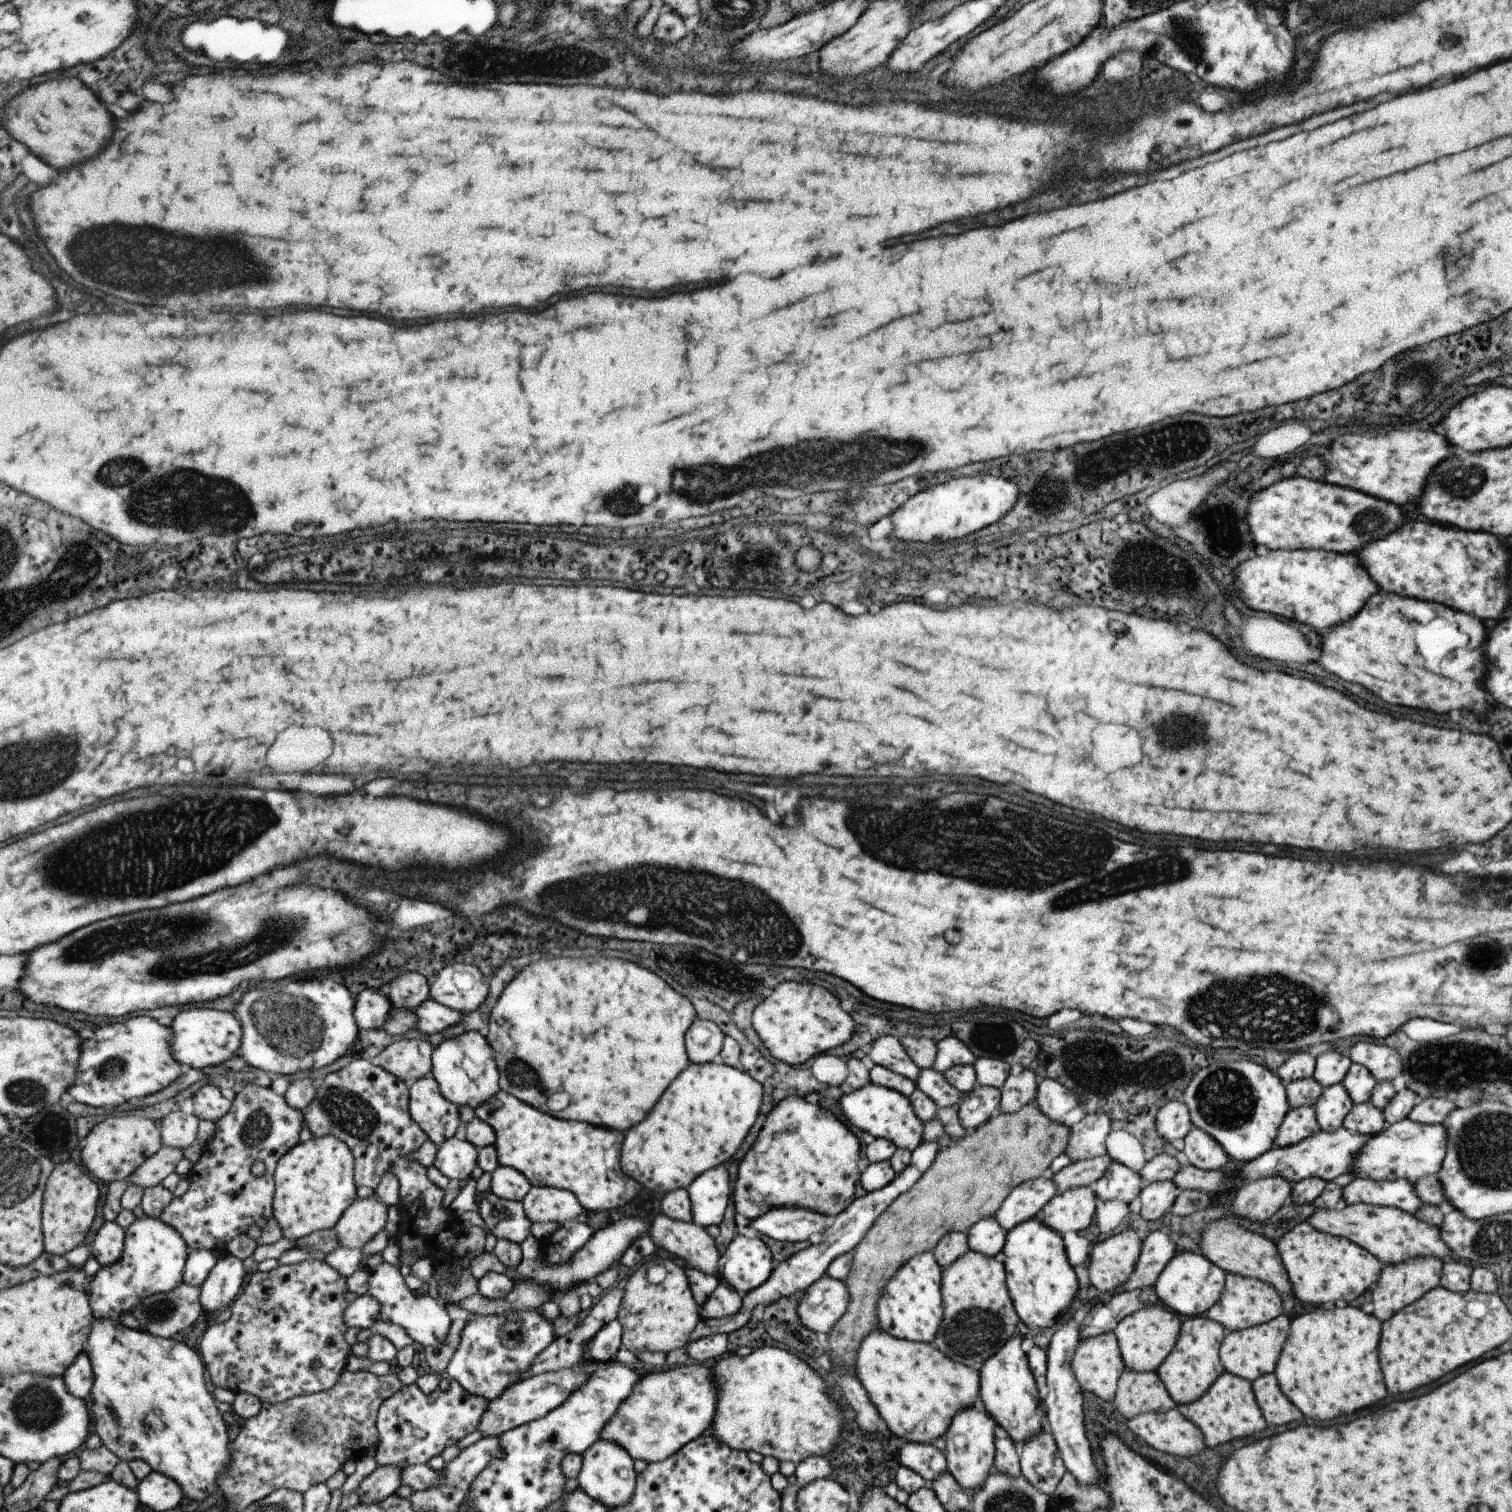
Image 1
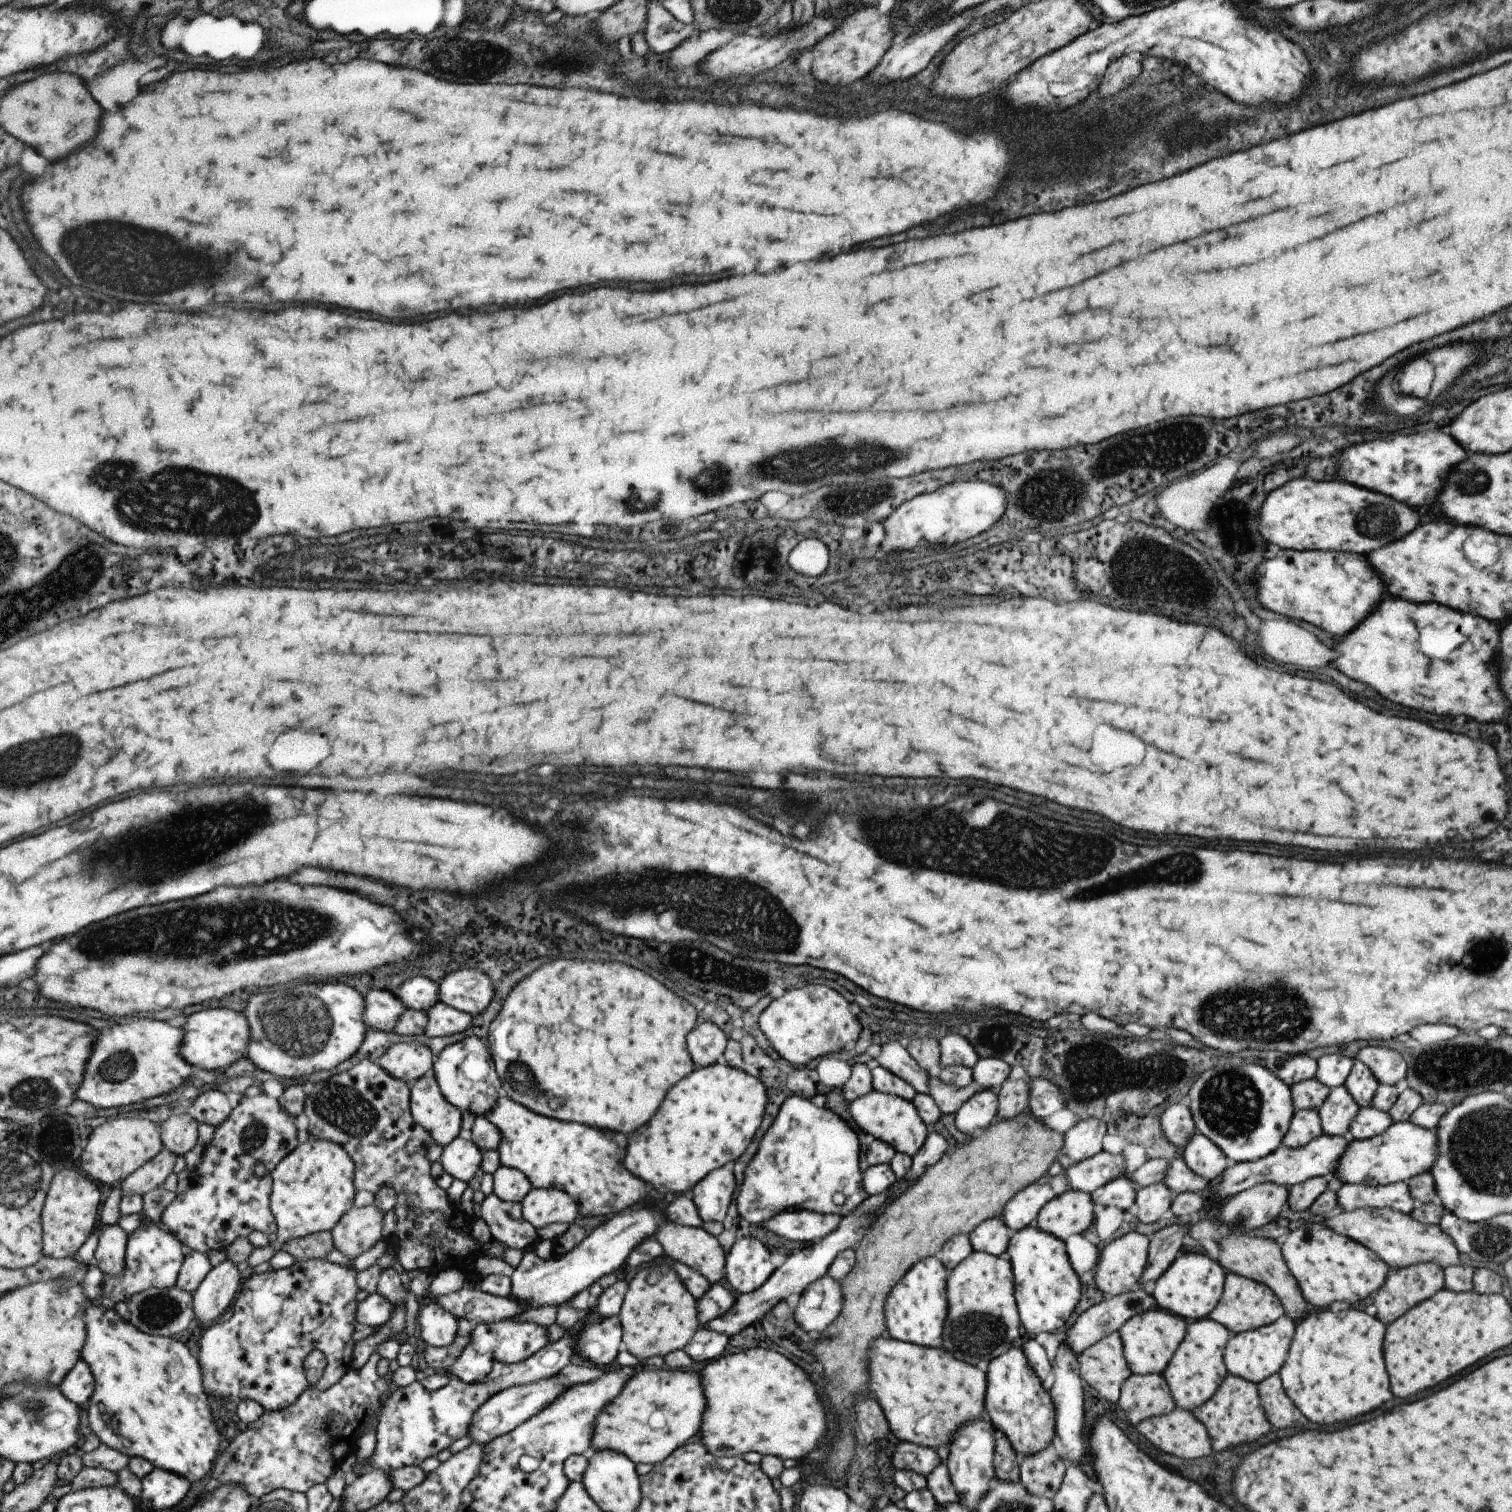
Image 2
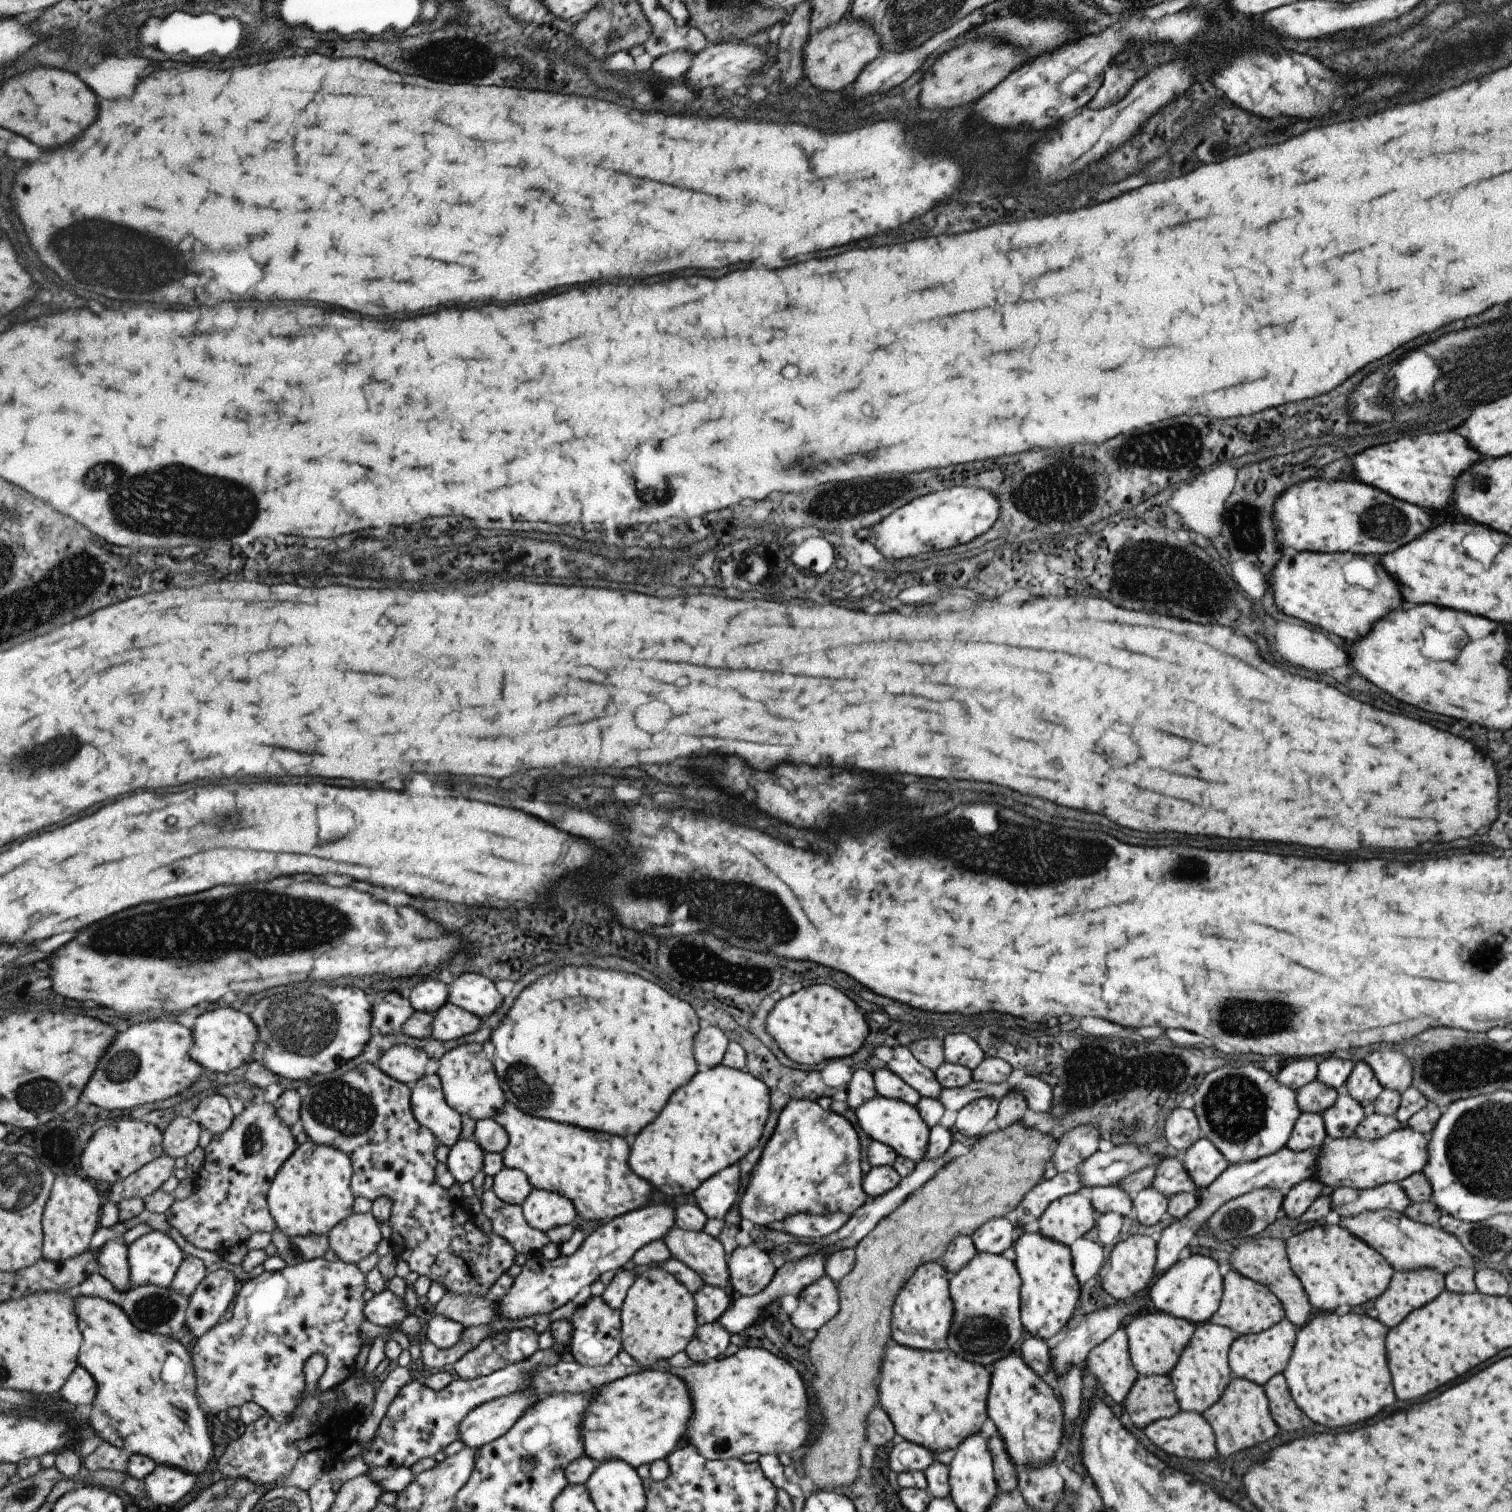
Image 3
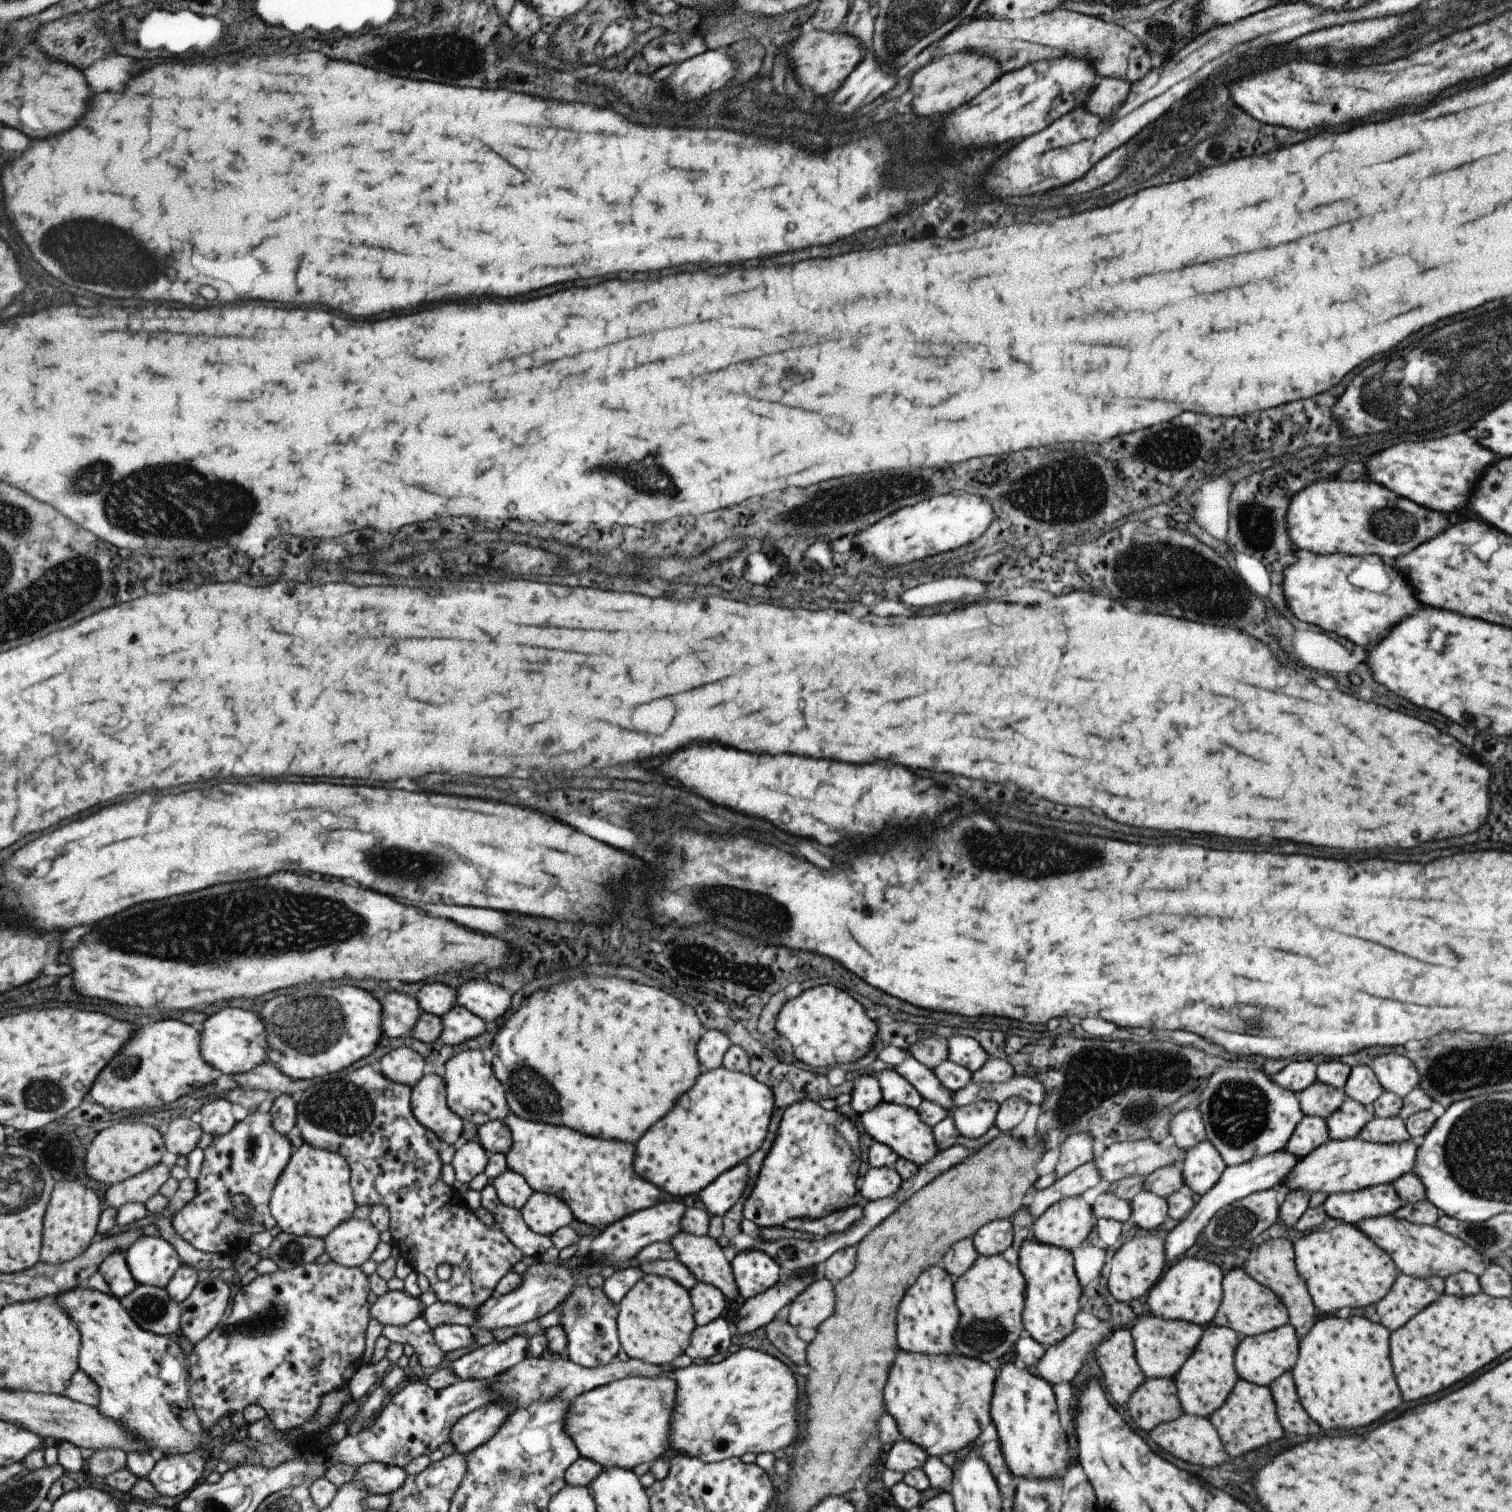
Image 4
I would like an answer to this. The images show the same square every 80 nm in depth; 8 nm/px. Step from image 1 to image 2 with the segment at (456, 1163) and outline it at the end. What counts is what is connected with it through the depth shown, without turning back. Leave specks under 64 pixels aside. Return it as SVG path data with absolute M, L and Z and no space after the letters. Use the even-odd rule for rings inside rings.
M455 1137L442 1147L439 1163L451 1178L468 1183L477 1172L477 1168L480 1168L480 1154L481 1151L471 1140Z

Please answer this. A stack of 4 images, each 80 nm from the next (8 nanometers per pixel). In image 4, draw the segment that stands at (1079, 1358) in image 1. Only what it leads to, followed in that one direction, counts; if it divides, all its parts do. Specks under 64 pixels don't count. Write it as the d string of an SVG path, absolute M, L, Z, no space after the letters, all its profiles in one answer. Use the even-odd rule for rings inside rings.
M1128 1328L1113 1330L1094 1350L1094 1358L1103 1376L1103 1389L1115 1406L1126 1405L1131 1392L1143 1382Z

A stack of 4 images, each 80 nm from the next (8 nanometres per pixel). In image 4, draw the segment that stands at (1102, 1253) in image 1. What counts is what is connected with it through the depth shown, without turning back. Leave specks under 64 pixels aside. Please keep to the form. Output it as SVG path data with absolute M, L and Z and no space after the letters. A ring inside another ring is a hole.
M1149 1234L1131 1238L1117 1247L1106 1269L1106 1286L1114 1300L1130 1303L1144 1296L1164 1273L1167 1264L1163 1258L1162 1240Z

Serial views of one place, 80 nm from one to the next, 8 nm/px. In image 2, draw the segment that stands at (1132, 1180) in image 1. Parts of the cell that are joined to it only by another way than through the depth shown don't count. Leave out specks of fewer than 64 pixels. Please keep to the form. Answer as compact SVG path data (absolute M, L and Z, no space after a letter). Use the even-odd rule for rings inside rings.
M1126 1176L1105 1183L1088 1193L1094 1206L1114 1206L1125 1212L1133 1204L1136 1193L1134 1184Z

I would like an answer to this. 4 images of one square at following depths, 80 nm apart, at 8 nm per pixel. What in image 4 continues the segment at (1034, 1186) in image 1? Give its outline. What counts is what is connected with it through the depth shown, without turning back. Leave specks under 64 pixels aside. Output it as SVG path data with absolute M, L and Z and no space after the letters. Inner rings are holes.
M1093 1159L1078 1168L1075 1168L1069 1174L1057 1178L1053 1184L1046 1188L1036 1190L1033 1194L1031 1203L1025 1206L1025 1212L1031 1214L1031 1218L1037 1219L1043 1212L1047 1211L1055 1202L1062 1199L1080 1196L1088 1188L1093 1188L1101 1178L1095 1170Z

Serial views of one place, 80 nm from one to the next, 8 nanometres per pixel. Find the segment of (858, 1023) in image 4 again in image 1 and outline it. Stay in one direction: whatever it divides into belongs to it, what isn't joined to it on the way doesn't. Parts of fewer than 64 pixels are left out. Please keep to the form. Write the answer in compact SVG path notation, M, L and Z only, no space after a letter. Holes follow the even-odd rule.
M783 982L772 988L770 995L753 1009L753 1030L771 1056L789 1066L803 1064L811 1056L830 1052L850 1039L854 1025L851 1015L845 1014L833 994L815 984Z

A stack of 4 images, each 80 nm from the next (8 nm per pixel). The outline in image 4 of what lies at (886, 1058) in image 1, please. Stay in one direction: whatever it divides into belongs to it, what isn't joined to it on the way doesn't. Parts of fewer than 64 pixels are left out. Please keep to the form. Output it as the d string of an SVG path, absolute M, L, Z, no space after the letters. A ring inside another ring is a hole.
M905 1051L905 1059L897 1066L893 1066L893 1071L897 1072L901 1078L905 1078L921 1099L933 1102L936 1106L945 1108L945 1111L955 1109L951 1092L944 1088L938 1081L932 1070L928 1070Z

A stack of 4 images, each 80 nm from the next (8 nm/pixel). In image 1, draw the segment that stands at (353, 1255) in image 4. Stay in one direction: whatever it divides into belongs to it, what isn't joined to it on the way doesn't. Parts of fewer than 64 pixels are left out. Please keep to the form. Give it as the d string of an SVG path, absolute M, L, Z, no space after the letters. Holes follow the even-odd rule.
M374 1194L361 1200L357 1198L334 1228L341 1246L353 1249L365 1246L383 1230L385 1214L385 1204Z

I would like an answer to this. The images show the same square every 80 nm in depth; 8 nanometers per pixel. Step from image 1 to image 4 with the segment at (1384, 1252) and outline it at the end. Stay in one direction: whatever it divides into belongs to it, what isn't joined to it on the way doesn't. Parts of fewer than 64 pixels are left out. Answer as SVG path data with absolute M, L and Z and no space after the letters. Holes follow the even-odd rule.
M1393 1214L1363 1218L1355 1224L1355 1228L1359 1232L1363 1232L1377 1248L1381 1248L1391 1258L1398 1273L1403 1275L1415 1276L1416 1278L1437 1276L1445 1279L1455 1272L1464 1271L1479 1276L1490 1264L1485 1264L1483 1256L1479 1255L1477 1250L1463 1244L1457 1236L1446 1234L1436 1226L1416 1224L1395 1218Z

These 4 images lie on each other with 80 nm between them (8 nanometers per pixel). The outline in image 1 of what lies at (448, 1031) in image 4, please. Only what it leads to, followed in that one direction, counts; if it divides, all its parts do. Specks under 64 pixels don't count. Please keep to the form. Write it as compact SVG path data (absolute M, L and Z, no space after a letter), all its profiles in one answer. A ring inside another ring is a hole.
M427 998L427 1000L421 1002L418 1007L415 1007L411 1011L417 1017L416 1029L423 1036L450 1029L462 1019L462 1013L447 1008L431 1000L431 998Z

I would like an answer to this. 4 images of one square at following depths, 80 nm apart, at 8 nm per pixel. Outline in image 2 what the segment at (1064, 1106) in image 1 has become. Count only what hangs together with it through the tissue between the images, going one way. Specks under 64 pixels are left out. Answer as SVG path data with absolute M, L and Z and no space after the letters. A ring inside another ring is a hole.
M1027 1077L1028 1111L1036 1119L1047 1118L1047 1115L1064 1108L1062 1094L1051 1081L1043 1077Z

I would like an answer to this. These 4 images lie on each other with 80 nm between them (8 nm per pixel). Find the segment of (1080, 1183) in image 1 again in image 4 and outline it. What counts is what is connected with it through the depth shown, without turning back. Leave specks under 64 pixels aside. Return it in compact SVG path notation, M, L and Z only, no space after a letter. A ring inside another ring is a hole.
M1147 1139L1112 1143L1101 1156L1093 1158L1101 1180L1113 1184L1129 1176L1149 1175L1163 1166L1180 1166L1181 1150L1177 1146L1161 1148L1158 1142Z

